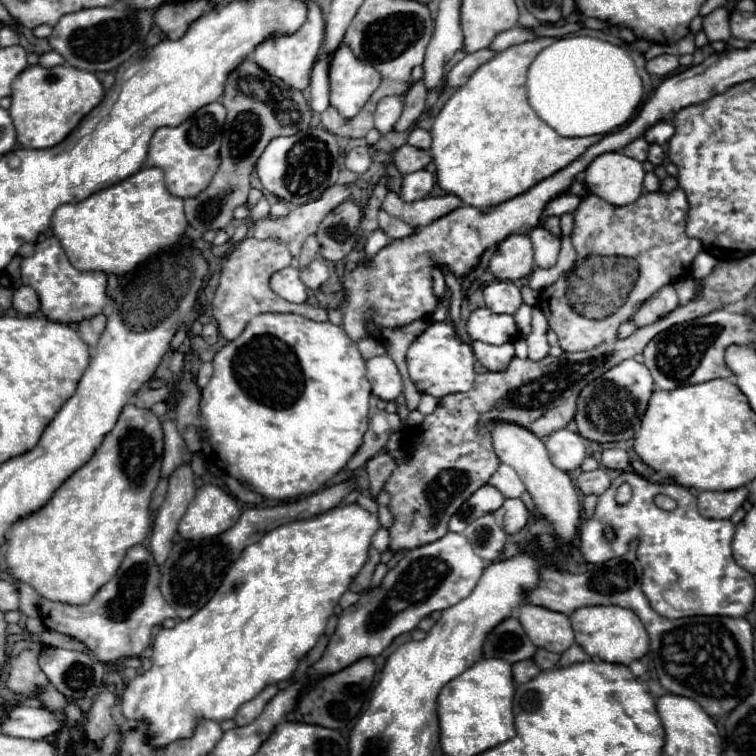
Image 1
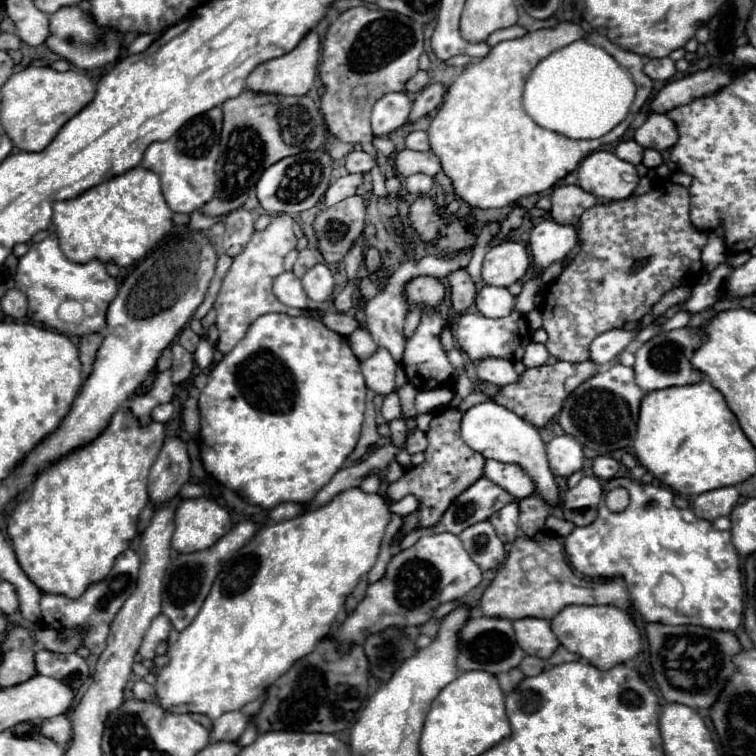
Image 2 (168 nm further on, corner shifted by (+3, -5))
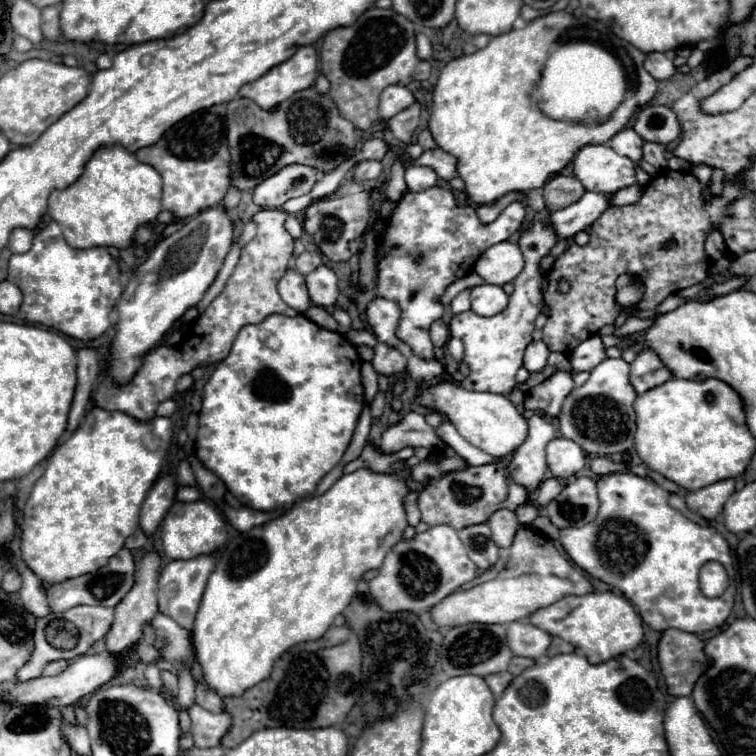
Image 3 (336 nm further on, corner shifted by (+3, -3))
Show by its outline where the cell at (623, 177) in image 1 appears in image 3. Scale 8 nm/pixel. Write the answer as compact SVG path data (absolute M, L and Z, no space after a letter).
M583 146L573 160L575 178L585 190L613 194L621 188L637 184L635 162L617 154L609 146Z

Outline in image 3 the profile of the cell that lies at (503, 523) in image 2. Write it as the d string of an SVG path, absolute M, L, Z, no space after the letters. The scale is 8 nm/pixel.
M497 510L489 518L487 524L489 524L491 532L493 532L493 542L499 548L509 548L513 538L515 538L515 532L519 528L519 520L517 520L515 512L511 512L511 510Z

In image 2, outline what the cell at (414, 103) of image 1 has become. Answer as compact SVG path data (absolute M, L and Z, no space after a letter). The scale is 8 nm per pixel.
M419 70L419 72L417 72L417 74L407 82L407 92L411 92L411 94L421 92L427 84L429 84L429 76L427 76L427 72Z

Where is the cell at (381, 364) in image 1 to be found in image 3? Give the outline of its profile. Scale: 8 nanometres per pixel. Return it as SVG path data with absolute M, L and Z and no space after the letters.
M377 344L375 346L375 358L371 360L373 368L379 372L379 374L385 374L385 376L397 376L401 372L405 372L405 366L407 366L407 360L405 356L389 346L389 344Z

